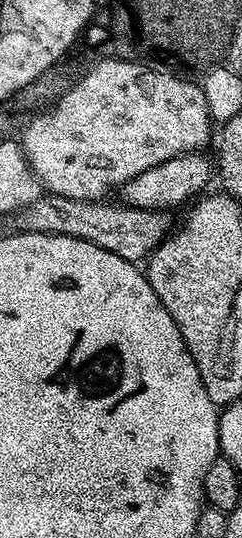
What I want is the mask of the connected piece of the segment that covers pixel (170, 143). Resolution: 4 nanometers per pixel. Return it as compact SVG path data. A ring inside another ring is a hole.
M109 62L107 65L99 66L99 69L95 70L95 73L91 74L87 81L83 81L78 89L71 91L71 94L68 94L54 114L50 114L50 117L42 118L42 121L35 122L31 127L30 133L27 134L27 151L31 155L31 160L34 162L36 170L38 170L40 184L44 191L57 196L72 198L73 200L81 200L82 202L94 202L106 199L108 197L107 193L114 186L115 189L122 187L123 183L128 182L133 176L153 168L165 160L173 160L182 154L202 151L204 149L203 145L211 138L211 126L213 127L213 119L209 108L205 104L205 96L200 94L195 87L189 87L187 83L177 81L174 76L167 76L165 72L145 70L142 66L134 63Z

